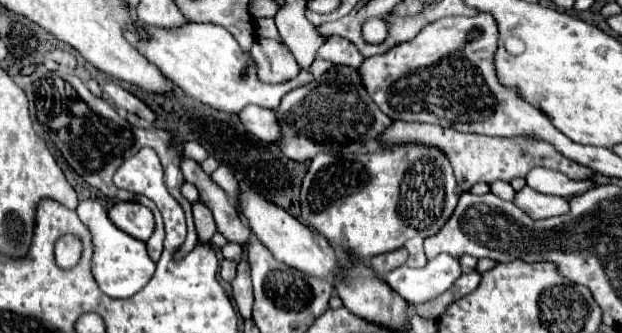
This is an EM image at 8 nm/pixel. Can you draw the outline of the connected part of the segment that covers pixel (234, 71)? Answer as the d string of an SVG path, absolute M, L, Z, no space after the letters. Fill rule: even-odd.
M187 22L183 28L153 28L153 36L141 38L139 32L125 30L125 38L151 62L155 64L167 80L181 88L187 96L223 112L241 112L247 104L257 104L275 110L279 100L293 88L317 80L317 74L331 68L331 64L315 64L309 70L301 70L295 80L283 84L263 84L255 76L253 60L239 48L237 40L225 28L217 24ZM249 66L249 76L241 78L241 70Z

